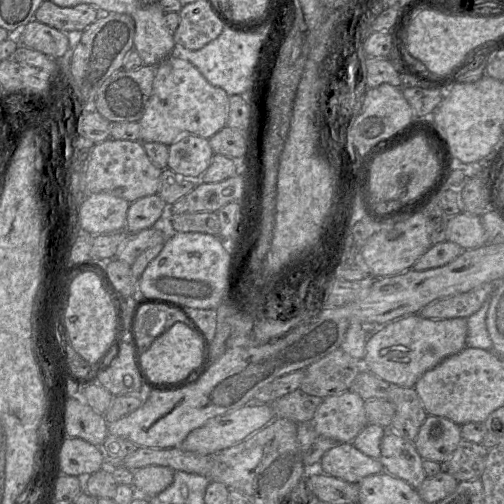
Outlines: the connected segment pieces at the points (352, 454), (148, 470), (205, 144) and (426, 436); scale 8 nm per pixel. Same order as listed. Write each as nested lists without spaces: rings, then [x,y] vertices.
[[[340,443],[321,458],[317,470],[347,482],[358,483],[363,478],[384,471],[379,459],[369,457],[352,443]]]
[[[145,466],[134,471],[132,486],[137,495],[154,498],[173,482],[174,472],[166,466]]]
[[[197,135],[181,136],[169,145],[167,167],[186,177],[201,177],[213,155],[207,138]]]
[[[428,415],[413,443],[423,459],[443,463],[451,457],[461,440],[459,424],[445,417]]]

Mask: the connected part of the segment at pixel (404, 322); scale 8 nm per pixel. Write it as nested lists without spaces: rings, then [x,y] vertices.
[[[411,314],[387,323],[369,337],[361,364],[363,369],[387,382],[401,387],[414,387],[426,371],[464,349],[466,335],[467,318],[428,319]]]

